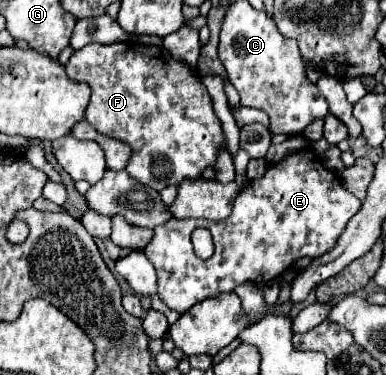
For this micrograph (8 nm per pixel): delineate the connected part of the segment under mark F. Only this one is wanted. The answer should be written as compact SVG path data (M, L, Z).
M90 43L72 53L66 63L66 73L72 81L88 83L92 89L84 119L100 133L124 141L132 147L132 159L126 171L140 183L162 191L164 187L178 187L184 179L200 179L206 167L216 165L216 157L226 149L226 137L220 119L212 111L212 101L200 79L174 79L178 67L174 63L142 63L142 45L136 43Z

